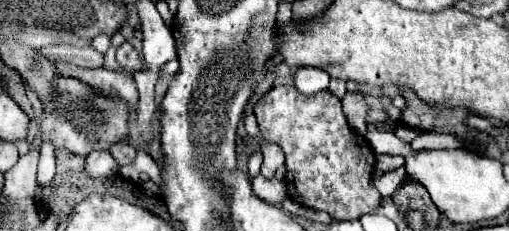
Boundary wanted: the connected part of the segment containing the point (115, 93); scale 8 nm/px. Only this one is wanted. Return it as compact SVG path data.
M55 60L53 62L55 68L57 68L57 74L63 74L63 76L71 76L71 78L77 78L77 80L83 80L87 86L91 86L95 92L99 92L101 96L107 96L107 98L119 98L123 100L127 106L129 106L129 144L135 146L135 148L143 148L147 150L149 156L153 156L153 160L159 164L159 166L165 166L165 158L163 158L163 152L161 152L161 116L163 116L163 110L157 108L155 110L155 118L151 120L151 132L153 132L153 138L149 142L145 142L141 138L141 130L139 130L139 124L137 124L137 104L139 104L139 92L137 92L137 84L135 84L135 78L125 72L125 70L107 70L107 68L79 68L75 64L69 64L69 62L63 62L63 60Z

